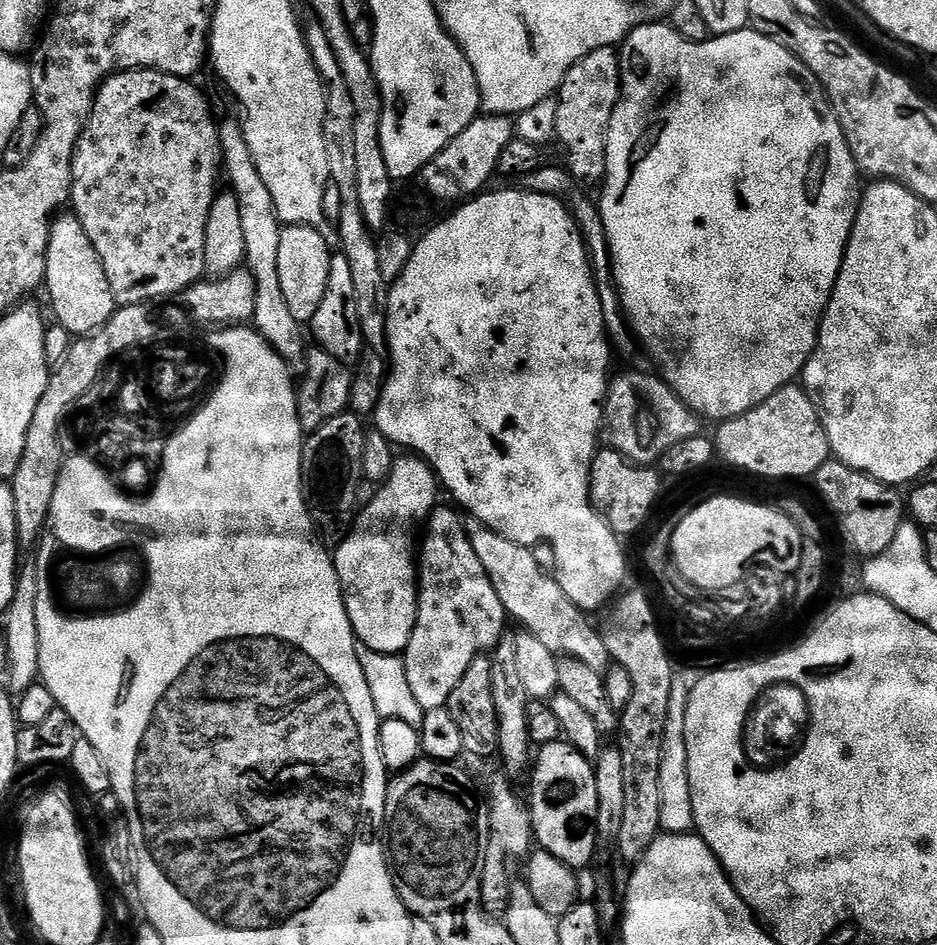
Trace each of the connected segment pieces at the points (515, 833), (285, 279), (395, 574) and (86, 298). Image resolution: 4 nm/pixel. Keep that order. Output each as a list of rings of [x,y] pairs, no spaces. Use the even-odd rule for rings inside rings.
[[[496,780],[492,789],[486,792],[488,817],[490,818],[490,838],[486,846],[486,858],[482,862],[482,906],[493,918],[503,917],[508,908],[510,890],[514,883],[512,863],[521,856],[527,857],[534,848],[532,835],[531,807],[512,789],[508,780]]]
[[[287,225],[280,231],[278,250],[278,276],[281,279],[282,294],[295,321],[311,323],[329,280],[329,262],[332,257],[330,246],[312,227]]]
[[[400,454],[397,455],[394,466],[390,470],[388,479],[383,484],[379,485],[374,494],[374,502],[370,502],[367,506],[359,509],[358,515],[353,523],[352,530],[347,538],[335,549],[334,559],[336,561],[336,569],[338,570],[338,578],[340,579],[340,589],[344,591],[344,605],[346,606],[346,614],[350,618],[350,626],[355,634],[357,641],[366,646],[370,646],[370,650],[378,650],[382,654],[390,654],[391,656],[400,656],[406,650],[406,646],[410,642],[410,634],[416,625],[416,611],[418,610],[418,568],[414,563],[414,549],[418,544],[418,536],[416,540],[416,527],[423,525],[428,519],[428,515],[432,513],[433,508],[437,507],[436,488],[438,492],[438,481],[436,473],[426,463],[415,454]]]
[[[74,214],[64,215],[57,215],[52,221],[44,279],[52,312],[56,315],[55,323],[73,337],[86,336],[94,329],[101,328],[118,305],[110,290],[110,282],[106,282],[106,270],[102,270],[98,250],[94,250],[90,238],[86,238],[82,222],[78,222]]]

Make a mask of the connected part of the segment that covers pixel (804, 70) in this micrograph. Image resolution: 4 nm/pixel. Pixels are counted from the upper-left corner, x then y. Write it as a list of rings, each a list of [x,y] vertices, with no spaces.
[[[667,23],[664,24],[644,24],[633,28],[632,33],[624,39],[620,53],[620,101],[616,104],[614,114],[610,118],[610,130],[608,131],[608,145],[606,146],[606,170],[602,187],[604,193],[598,196],[602,222],[606,226],[606,238],[608,239],[608,249],[612,255],[612,279],[616,282],[616,288],[620,292],[620,306],[624,309],[624,318],[628,321],[629,329],[637,341],[644,343],[646,351],[652,355],[652,360],[656,363],[655,371],[662,377],[664,383],[669,384],[678,394],[678,398],[687,408],[691,408],[697,416],[705,421],[716,420],[723,422],[733,420],[735,416],[746,414],[754,406],[766,402],[778,390],[789,387],[792,380],[801,375],[808,359],[812,357],[812,352],[816,349],[816,339],[820,336],[820,319],[828,309],[828,303],[832,297],[834,286],[838,282],[838,274],[842,270],[844,261],[844,251],[848,248],[848,239],[852,236],[852,227],[859,214],[860,199],[862,195],[862,173],[856,166],[856,159],[852,156],[850,146],[844,137],[842,126],[838,122],[832,105],[828,103],[824,90],[821,88],[816,76],[803,64],[802,61],[790,50],[778,46],[770,38],[766,38],[760,32],[753,32],[751,27],[743,28],[740,32],[731,32],[725,36],[716,36],[701,42],[692,44],[686,38],[682,38]]]

